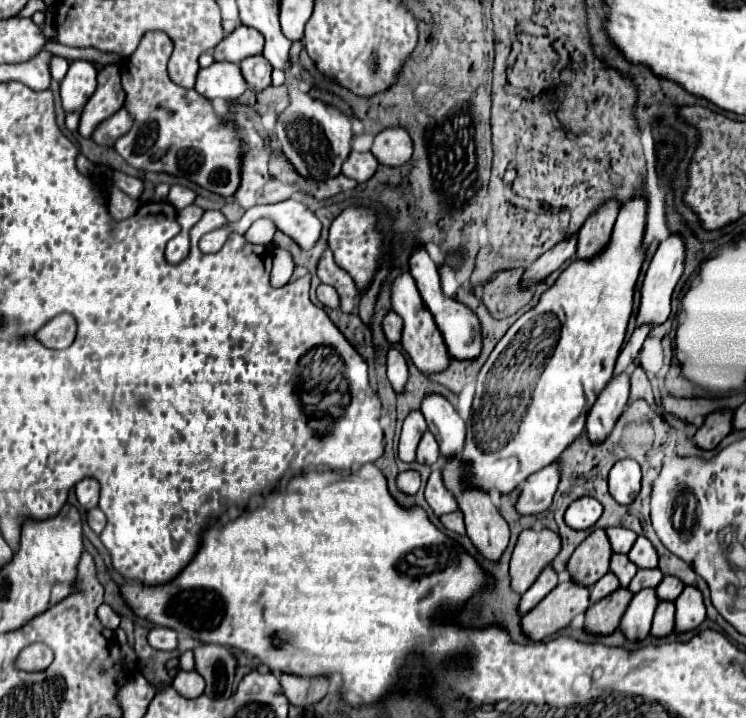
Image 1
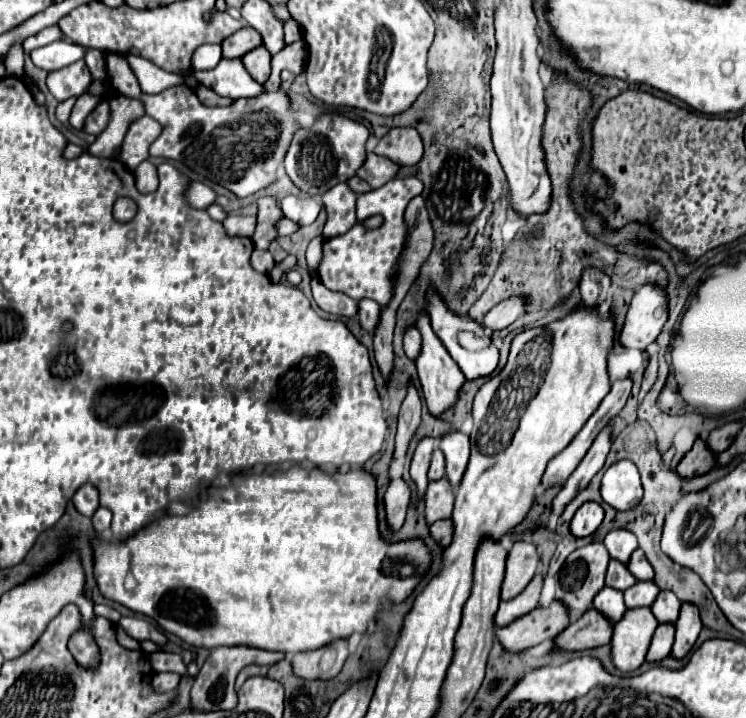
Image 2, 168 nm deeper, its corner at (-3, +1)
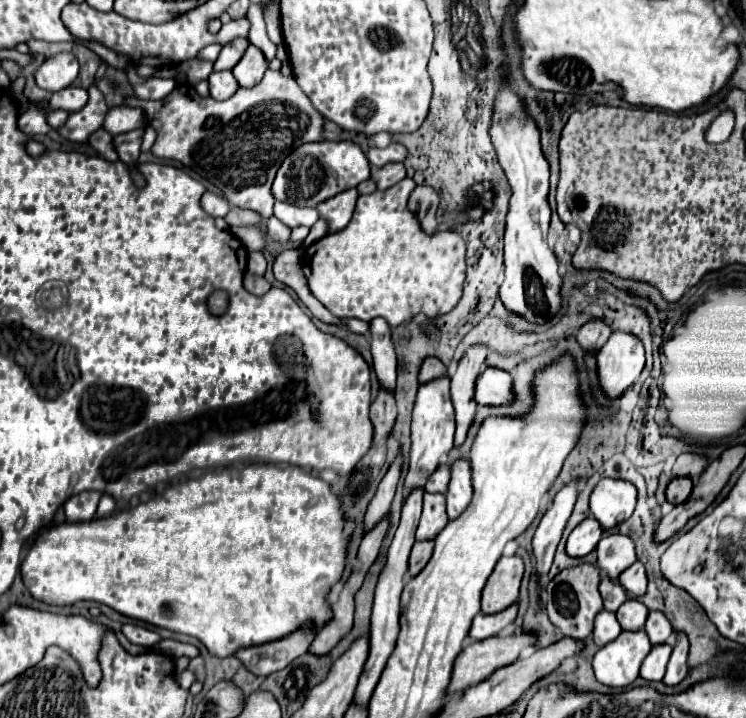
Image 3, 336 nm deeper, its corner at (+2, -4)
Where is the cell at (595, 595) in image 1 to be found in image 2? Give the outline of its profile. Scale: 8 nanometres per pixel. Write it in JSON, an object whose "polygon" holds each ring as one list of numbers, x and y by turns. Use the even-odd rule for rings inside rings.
{"polygon":[[603,586,601,592,597,592,593,606,599,612,605,612,605,616,611,622,619,622,621,616,625,614,625,610,627,610,625,604,623,604,623,592,617,592,615,588,609,588,609,586]]}

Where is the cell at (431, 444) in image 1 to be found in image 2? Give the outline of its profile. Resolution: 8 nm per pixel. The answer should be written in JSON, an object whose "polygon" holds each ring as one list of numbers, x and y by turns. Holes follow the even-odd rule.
{"polygon":[[433,450,427,476,429,476,429,480,439,480,445,476,445,456,441,450]]}

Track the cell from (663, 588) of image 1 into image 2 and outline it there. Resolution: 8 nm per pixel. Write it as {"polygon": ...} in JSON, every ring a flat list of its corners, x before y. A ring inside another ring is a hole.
{"polygon":[[659,592,657,600,651,606,655,618,663,624,665,622,675,622,677,616,679,616,679,608,681,608,681,602,677,600,677,596,673,592]]}

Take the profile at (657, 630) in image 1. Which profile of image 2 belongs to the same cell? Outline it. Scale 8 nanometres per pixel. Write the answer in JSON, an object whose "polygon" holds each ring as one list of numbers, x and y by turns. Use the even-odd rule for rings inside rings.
{"polygon":[[659,624,655,634,653,634,653,640,651,640,651,646,649,646,649,652,647,652,647,660,649,662,663,660,671,652,673,636,675,636,675,626,673,624]]}

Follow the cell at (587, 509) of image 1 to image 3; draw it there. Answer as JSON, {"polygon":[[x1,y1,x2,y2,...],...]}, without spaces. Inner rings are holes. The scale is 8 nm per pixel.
{"polygon":[[588,517,570,533,566,543,566,553,570,557,586,557,590,551,596,549,600,537,602,537,600,523,594,517]]}

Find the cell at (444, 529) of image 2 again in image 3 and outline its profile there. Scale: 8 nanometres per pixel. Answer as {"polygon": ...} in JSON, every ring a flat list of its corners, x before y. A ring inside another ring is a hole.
{"polygon":[[434,541,414,543,412,553,410,553,410,567,408,567,410,577,416,577,416,575,426,567,426,563,428,563,430,557,432,557,432,549,434,549]]}

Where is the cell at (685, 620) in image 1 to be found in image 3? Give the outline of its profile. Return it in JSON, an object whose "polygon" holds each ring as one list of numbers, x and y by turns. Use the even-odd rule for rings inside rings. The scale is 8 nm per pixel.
{"polygon":[[678,635,670,663,668,663,668,669,666,669,666,675,664,675,666,685,678,685,686,677,686,673,688,673,686,657,688,657,688,639,684,635,682,637]]}

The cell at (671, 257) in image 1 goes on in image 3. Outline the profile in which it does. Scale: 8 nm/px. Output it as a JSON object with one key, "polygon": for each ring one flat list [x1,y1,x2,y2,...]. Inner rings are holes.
{"polygon":[[616,331,596,357,598,385,608,401,618,399,644,369,644,347,630,335]]}

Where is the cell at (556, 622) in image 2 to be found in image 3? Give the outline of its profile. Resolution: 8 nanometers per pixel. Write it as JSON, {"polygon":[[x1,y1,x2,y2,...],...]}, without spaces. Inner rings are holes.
{"polygon":[[520,633,516,637,492,637,484,641,466,643,456,665,452,669,452,681,448,685,448,695,454,695,466,687,472,687,490,677,496,669,518,659,520,651,534,645,534,637]]}

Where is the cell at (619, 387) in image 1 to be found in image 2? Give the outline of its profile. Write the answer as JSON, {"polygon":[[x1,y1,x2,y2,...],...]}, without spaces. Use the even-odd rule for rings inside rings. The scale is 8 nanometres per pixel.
{"polygon":[[609,420,609,424,605,424,605,428,597,434,597,438,593,440,593,446,589,448,589,452,585,454,581,464,575,468,575,472,567,478,567,482,563,484,557,498,553,500,553,512,555,514,561,514,565,504,571,498,575,498,589,484,589,480,603,468,611,440,613,440,613,420]]}

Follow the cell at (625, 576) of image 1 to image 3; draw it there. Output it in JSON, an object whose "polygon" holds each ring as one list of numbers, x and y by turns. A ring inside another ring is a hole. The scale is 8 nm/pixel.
{"polygon":[[604,577,600,583,600,593,604,599,604,609,616,613,618,607,626,601,626,591,620,587,618,581,612,581,610,577]]}

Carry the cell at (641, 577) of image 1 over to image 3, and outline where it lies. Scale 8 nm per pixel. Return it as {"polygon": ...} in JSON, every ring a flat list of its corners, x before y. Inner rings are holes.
{"polygon":[[628,599,618,611,616,611,618,623,622,625,624,631,640,631,644,629,646,617,648,617,648,609,636,601,636,599]]}

